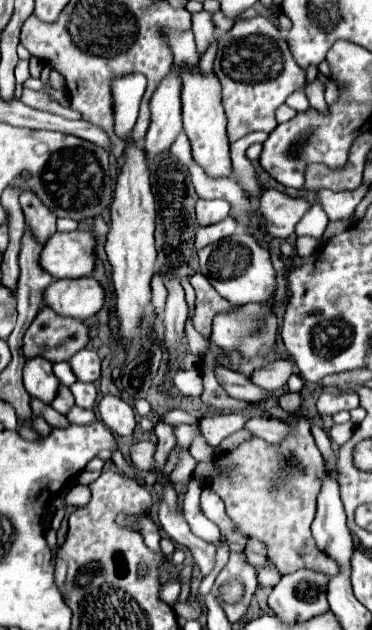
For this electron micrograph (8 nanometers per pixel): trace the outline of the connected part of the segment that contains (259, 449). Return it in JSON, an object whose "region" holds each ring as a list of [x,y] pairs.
{"region":[[[304,414],[294,416],[290,428],[290,434],[280,444],[250,438],[238,448],[216,456],[216,472],[210,478],[208,488],[224,500],[226,514],[236,524],[238,532],[266,544],[268,558],[280,574],[308,568],[334,576],[336,562],[332,558],[320,556],[316,546],[314,550],[304,550],[304,540],[314,540],[310,524],[316,512],[316,492],[320,490],[324,460],[310,434],[310,420]]]}

